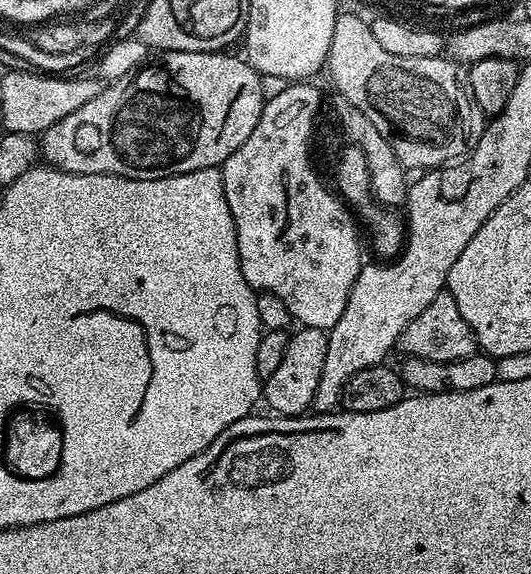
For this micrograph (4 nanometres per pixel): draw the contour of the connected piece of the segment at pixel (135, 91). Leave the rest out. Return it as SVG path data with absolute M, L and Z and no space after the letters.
M173 51L172 53L163 53L160 61L144 63L140 65L134 73L129 77L122 77L120 81L112 81L93 99L89 99L89 103L85 103L85 107L77 107L77 111L73 111L73 115L65 115L65 119L61 119L57 123L53 123L53 127L49 127L41 135L41 157L50 168L60 169L66 173L76 173L77 175L117 175L118 177L128 177L129 179L161 179L162 177L172 177L173 175L181 175L189 171L197 171L198 169L213 169L222 166L225 159L229 159L229 155L233 155L233 151L237 151L237 147L241 147L241 143L245 143L245 139L249 139L249 135L253 135L253 127L257 127L257 119L261 119L261 111L265 104L265 92L263 93L264 78L251 64L242 56L230 57L230 52L220 51L217 53L194 53L193 51Z

